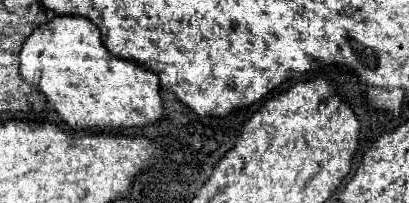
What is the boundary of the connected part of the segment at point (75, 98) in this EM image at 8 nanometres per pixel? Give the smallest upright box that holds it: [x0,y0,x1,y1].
[20,16,162,130]

